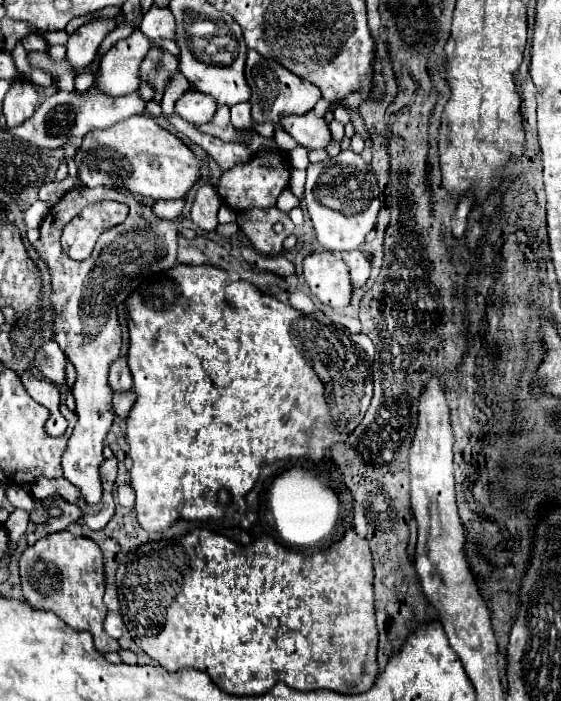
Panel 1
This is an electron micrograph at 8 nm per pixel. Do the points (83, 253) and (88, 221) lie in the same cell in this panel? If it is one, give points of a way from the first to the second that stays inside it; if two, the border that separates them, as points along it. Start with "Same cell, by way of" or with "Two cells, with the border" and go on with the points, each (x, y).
Same cell, by way of (84, 237)

